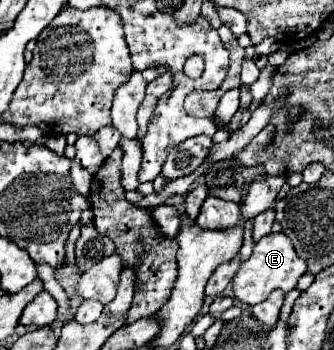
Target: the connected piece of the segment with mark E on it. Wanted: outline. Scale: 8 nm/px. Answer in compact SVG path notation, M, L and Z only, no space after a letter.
M279 232L279 234L267 234L263 236L259 242L255 242L253 254L249 256L249 260L245 260L239 268L239 272L233 278L233 294L239 302L247 304L247 306L255 306L259 302L263 302L267 298L267 294L271 294L273 290L283 290L289 292L295 288L297 280L305 274L307 264L297 256L291 240Z

